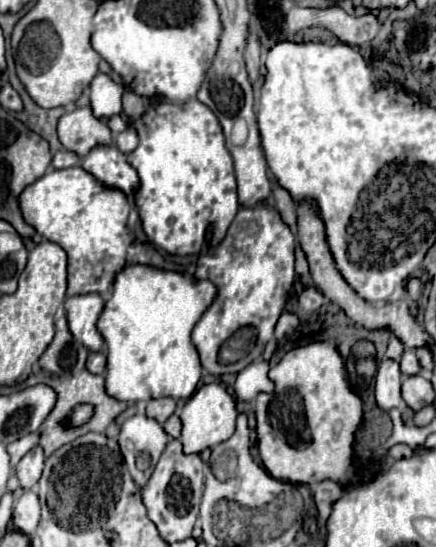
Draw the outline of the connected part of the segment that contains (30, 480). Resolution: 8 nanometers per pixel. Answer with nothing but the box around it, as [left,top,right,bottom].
[16,447,44,491]

